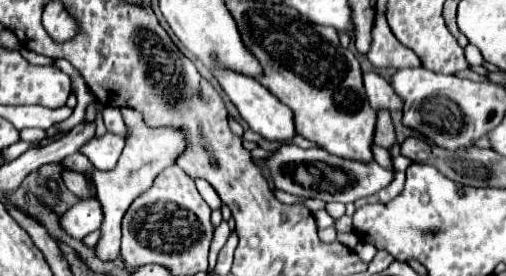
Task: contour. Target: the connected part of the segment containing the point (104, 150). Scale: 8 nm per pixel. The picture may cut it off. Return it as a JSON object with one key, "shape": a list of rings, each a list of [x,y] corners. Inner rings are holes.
{"shape":[[[105,132],[105,136],[93,136],[85,142],[79,152],[85,154],[97,170],[113,170],[123,150],[123,142],[125,140],[121,136]]]}

